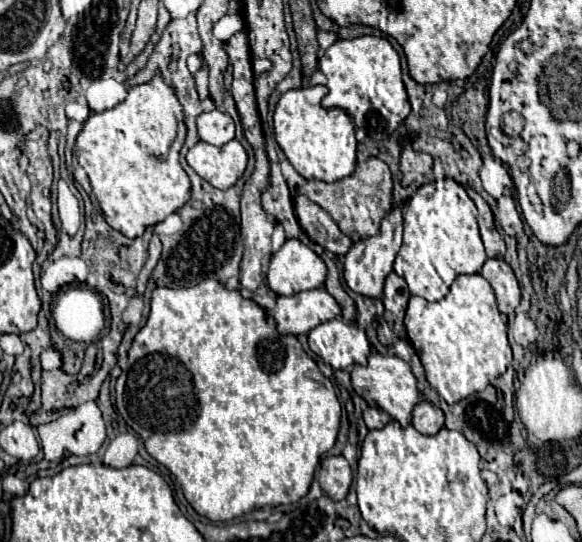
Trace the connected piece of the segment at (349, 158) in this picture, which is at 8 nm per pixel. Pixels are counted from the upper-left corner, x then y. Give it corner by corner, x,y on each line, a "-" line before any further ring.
307,86
287,90
273,112
275,140
285,152
293,168
307,180
337,182
355,170
355,126
349,114
341,108
323,108
321,98
327,94
325,86

